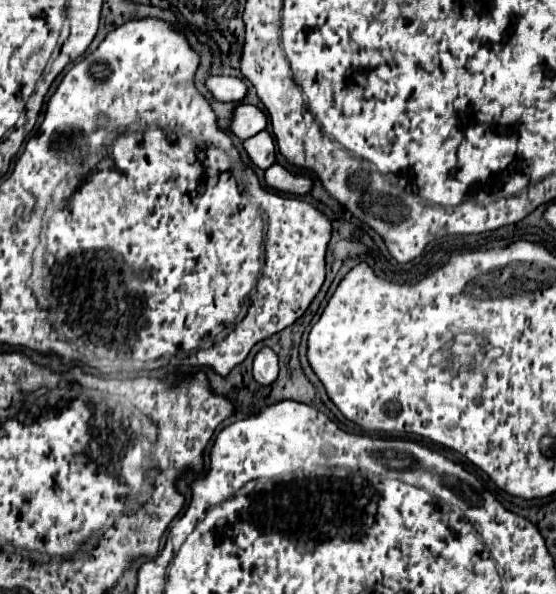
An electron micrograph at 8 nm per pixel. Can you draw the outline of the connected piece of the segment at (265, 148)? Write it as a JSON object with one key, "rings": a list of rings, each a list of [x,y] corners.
{"rings":[[[261,130],[255,136],[243,140],[243,150],[247,152],[249,160],[261,170],[269,168],[275,162],[275,144],[267,130]]]}

